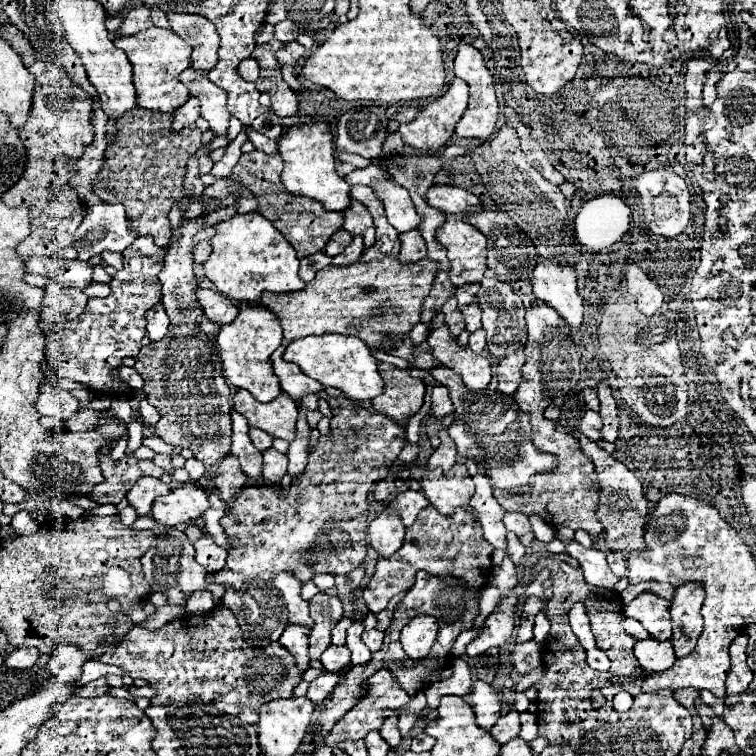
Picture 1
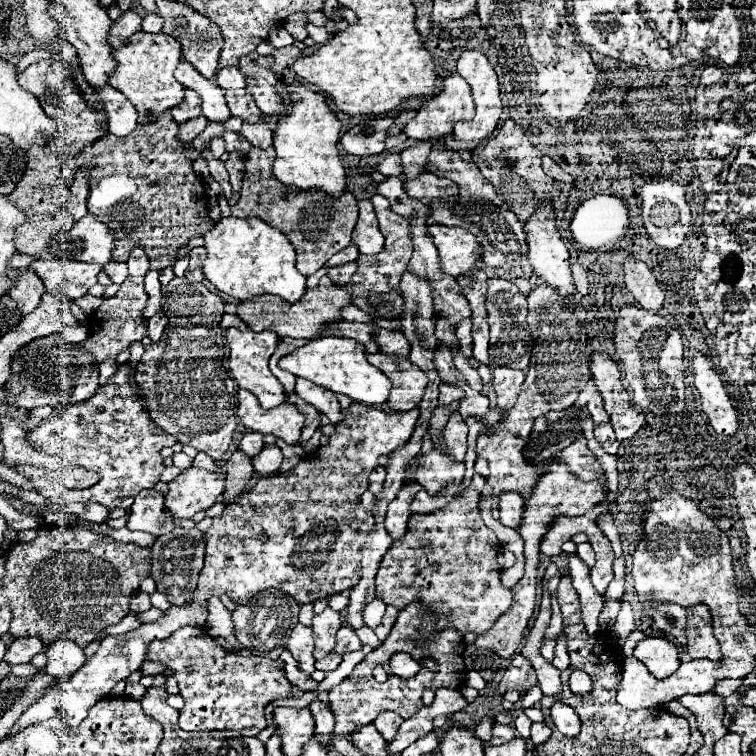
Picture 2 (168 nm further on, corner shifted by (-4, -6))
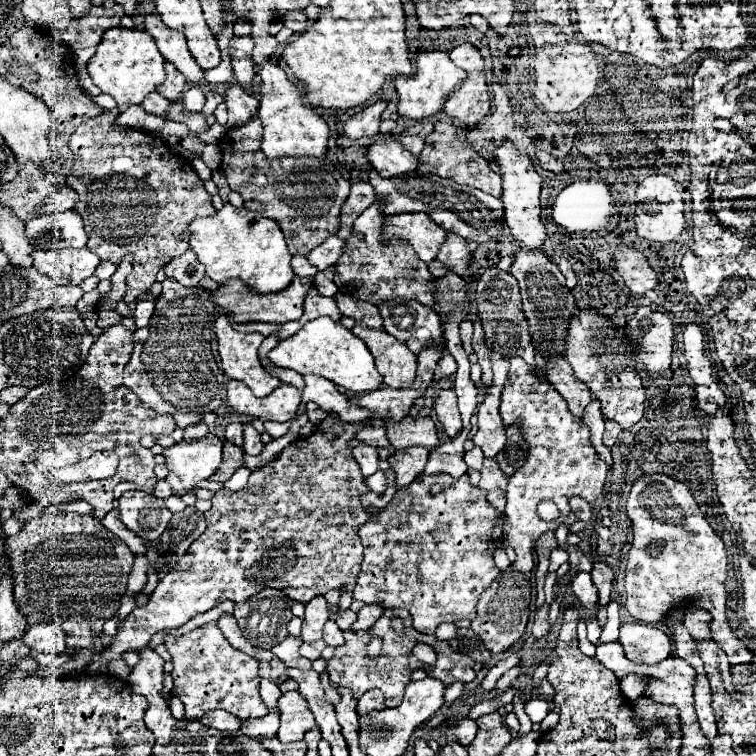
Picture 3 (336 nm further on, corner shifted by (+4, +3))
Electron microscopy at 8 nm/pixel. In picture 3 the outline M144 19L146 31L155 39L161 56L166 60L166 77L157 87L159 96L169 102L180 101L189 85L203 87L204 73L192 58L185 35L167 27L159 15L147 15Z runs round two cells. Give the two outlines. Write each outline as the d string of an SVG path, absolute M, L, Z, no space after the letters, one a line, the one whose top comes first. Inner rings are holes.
M147 15L144 19L146 31L155 39L155 44L166 62L172 63L185 76L189 85L203 87L204 73L192 58L185 35L167 27L159 15Z
M166 62L166 77L157 87L157 93L160 97L170 101L180 101L189 84L185 76L175 68L172 63Z

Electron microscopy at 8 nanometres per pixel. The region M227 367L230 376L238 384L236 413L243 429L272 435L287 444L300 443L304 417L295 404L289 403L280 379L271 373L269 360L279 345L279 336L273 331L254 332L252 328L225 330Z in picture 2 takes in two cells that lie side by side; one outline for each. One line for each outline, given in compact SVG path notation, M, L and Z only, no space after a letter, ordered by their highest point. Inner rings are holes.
M231 327L225 330L227 347L227 367L230 376L238 384L238 389L252 392L262 408L276 408L287 400L280 379L271 373L269 360L279 345L279 336L273 331L254 332L252 328L240 330Z
M238 389L236 413L243 429L272 435L287 444L300 443L304 427L304 417L295 404L283 401L276 408L262 408L252 392Z

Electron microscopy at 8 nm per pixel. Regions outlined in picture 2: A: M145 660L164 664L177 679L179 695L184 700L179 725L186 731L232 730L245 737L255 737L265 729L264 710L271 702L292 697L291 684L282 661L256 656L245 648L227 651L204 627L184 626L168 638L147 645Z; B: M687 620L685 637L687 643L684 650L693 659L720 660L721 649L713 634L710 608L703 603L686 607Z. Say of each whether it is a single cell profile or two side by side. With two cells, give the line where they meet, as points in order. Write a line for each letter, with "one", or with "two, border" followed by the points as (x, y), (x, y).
A: one
B: one

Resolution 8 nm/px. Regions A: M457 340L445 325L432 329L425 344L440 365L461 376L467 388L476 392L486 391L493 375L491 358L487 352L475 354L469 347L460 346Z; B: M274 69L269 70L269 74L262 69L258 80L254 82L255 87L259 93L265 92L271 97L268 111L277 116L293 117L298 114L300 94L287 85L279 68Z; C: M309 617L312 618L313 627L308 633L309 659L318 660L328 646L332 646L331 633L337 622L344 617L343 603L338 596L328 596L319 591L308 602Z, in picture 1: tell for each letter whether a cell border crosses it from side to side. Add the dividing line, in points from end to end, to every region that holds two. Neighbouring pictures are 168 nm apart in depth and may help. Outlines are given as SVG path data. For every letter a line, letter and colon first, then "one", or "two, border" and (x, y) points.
A: one
B: one
C: one

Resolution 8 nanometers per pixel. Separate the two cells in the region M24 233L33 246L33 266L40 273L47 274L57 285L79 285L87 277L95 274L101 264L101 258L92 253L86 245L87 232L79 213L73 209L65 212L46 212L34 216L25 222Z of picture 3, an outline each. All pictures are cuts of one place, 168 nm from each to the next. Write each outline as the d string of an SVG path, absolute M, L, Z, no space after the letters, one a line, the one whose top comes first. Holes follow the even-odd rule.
M46 212L25 222L24 233L34 250L82 249L88 241L79 213Z
M87 247L82 249L33 250L33 266L57 285L79 285L95 274L101 258Z

